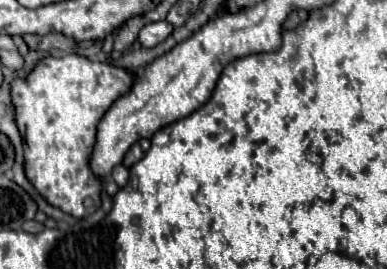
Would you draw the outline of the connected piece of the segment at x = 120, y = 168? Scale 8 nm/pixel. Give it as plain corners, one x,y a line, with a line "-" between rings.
119,164
113,169
111,178
118,185
119,189
121,189
121,187
124,187
128,183
129,175
129,169
124,165

